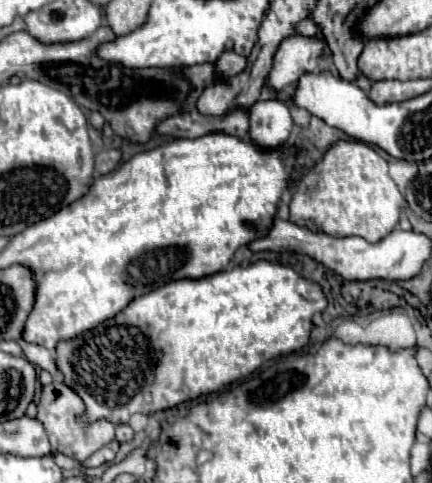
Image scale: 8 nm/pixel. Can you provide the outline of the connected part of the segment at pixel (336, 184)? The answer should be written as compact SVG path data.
M342 140L302 178L290 202L290 220L310 232L324 232L338 238L360 236L368 242L378 242L396 228L402 200L400 190L388 174L386 160L364 142Z

